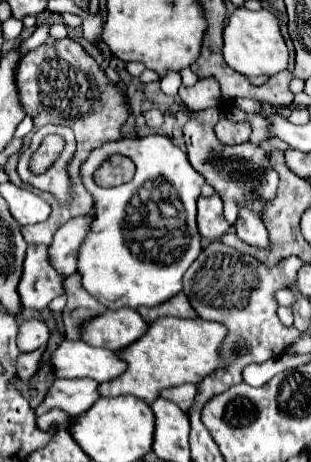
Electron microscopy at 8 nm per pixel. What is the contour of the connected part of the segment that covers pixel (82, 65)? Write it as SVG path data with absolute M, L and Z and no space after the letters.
M49 37L41 47L29 51L19 67L17 67L17 87L19 87L19 97L25 107L25 113L33 117L35 121L33 130L26 136L35 132L37 127L43 127L47 123L63 123L75 131L77 137L77 155L69 165L69 175L73 179L77 197L71 203L59 203L53 195L41 190L35 192L41 199L45 199L51 205L51 217L45 221L37 223L33 229L23 229L23 237L27 243L51 243L55 231L67 223L71 217L77 215L87 215L93 213L93 197L81 183L79 167L87 159L87 155L101 147L107 141L117 141L121 139L119 127L127 121L129 109L127 101L123 99L119 87L113 87L107 83L105 73L99 69L95 59L91 59L85 49L75 43L73 39L53 39Z

